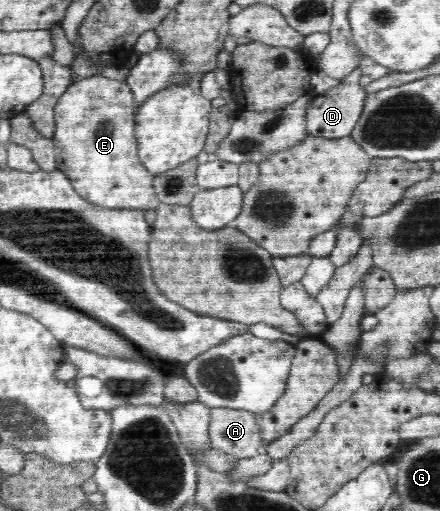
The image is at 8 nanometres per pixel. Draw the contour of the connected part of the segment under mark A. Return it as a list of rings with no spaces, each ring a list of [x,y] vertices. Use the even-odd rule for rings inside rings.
[[[210,408],[208,436],[211,448],[234,455],[237,459],[267,454],[256,416],[245,410]]]

